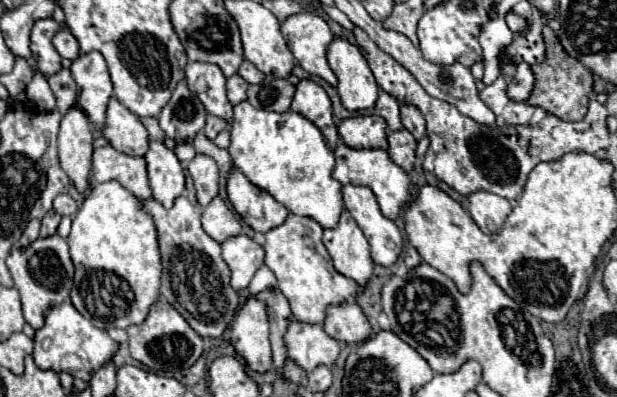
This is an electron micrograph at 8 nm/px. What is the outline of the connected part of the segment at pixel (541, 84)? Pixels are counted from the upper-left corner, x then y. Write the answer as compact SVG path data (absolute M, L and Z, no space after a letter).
M547 24L543 26L543 40L547 46L547 58L543 64L531 66L537 76L537 84L529 96L529 104L541 106L543 110L547 110L549 114L561 120L583 120L589 106L589 94L593 90L591 70L563 50L559 38L553 34L553 30Z

